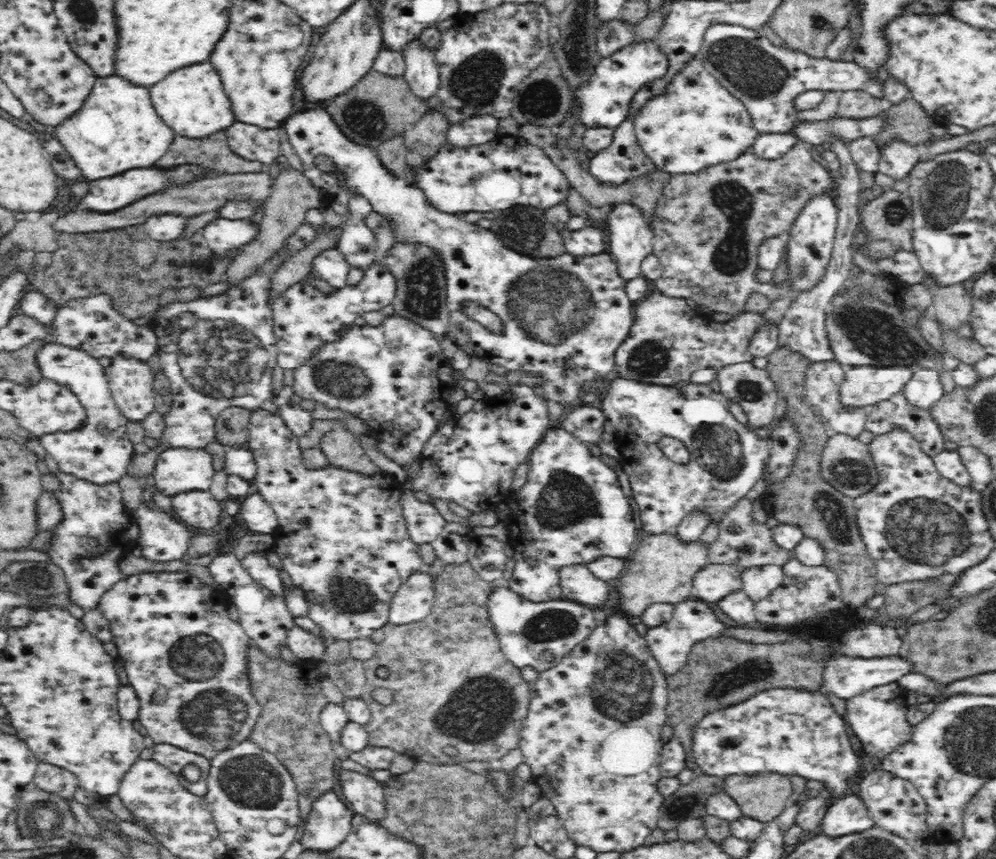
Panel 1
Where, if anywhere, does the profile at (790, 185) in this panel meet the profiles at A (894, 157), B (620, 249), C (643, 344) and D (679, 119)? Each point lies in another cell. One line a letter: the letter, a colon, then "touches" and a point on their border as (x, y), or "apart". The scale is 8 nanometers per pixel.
A: apart
B: touches (652, 241)
C: touches (668, 295)
D: touches (711, 166)

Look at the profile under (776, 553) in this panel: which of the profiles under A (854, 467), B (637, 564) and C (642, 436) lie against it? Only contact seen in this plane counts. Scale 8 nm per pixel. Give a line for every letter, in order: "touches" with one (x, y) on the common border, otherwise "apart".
A: apart
B: touches (709, 554)
C: touches (729, 507)

